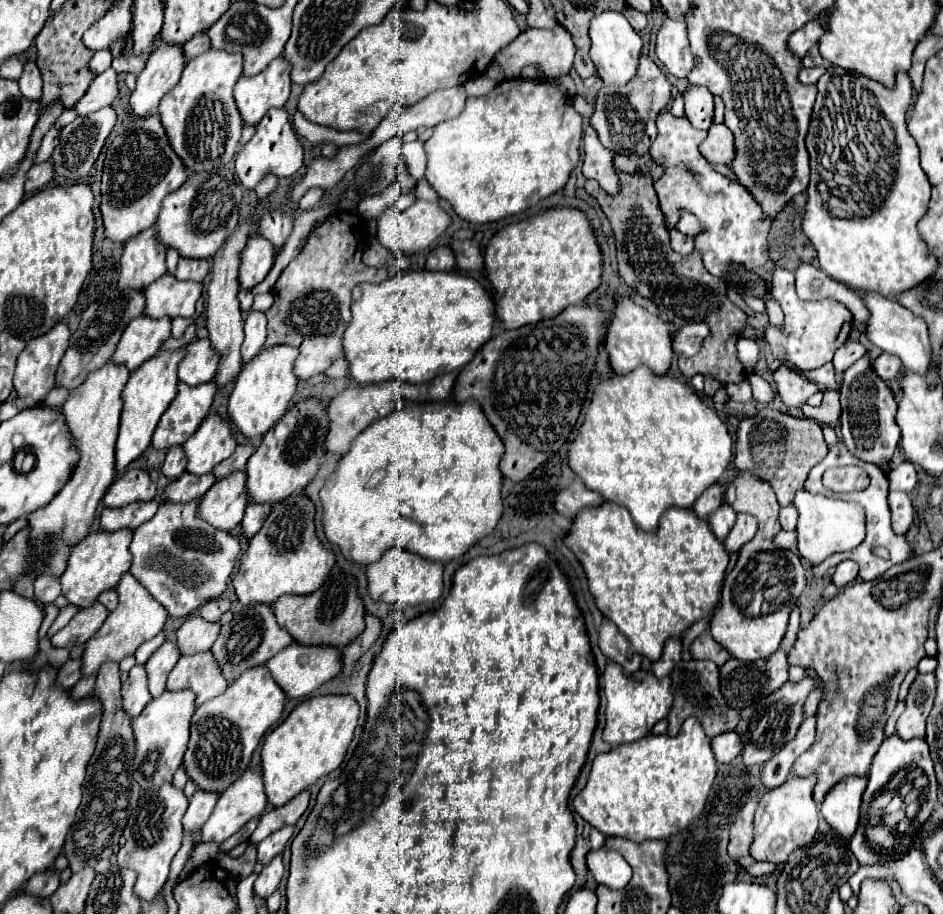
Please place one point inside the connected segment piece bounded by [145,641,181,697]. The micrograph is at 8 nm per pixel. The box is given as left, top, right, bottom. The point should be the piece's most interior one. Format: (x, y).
(160, 663)

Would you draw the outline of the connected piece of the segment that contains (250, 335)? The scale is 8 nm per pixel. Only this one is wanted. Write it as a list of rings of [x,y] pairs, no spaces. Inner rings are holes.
[[[251,311],[245,319],[245,341],[241,345],[241,357],[243,363],[249,363],[261,349],[267,337],[267,319],[265,313]]]

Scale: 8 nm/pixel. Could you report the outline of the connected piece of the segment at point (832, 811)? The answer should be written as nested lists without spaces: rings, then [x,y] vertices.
[[[851,775],[835,783],[835,787],[831,787],[831,791],[825,795],[825,801],[821,803],[823,817],[845,839],[851,839],[857,829],[865,787],[867,775]]]

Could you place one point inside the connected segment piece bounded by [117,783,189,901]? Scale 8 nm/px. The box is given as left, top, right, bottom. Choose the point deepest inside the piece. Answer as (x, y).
(153, 835)

